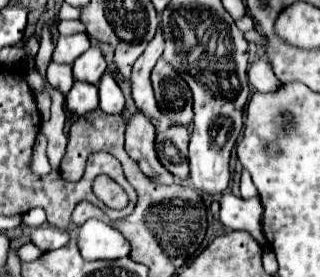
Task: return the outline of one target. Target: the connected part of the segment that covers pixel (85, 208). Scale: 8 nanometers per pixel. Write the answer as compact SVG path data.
M79 202L77 208L75 208L75 212L73 212L73 220L75 220L77 224L83 224L83 222L89 220L89 218L95 218L95 214L93 214L93 204L89 204L89 202Z

